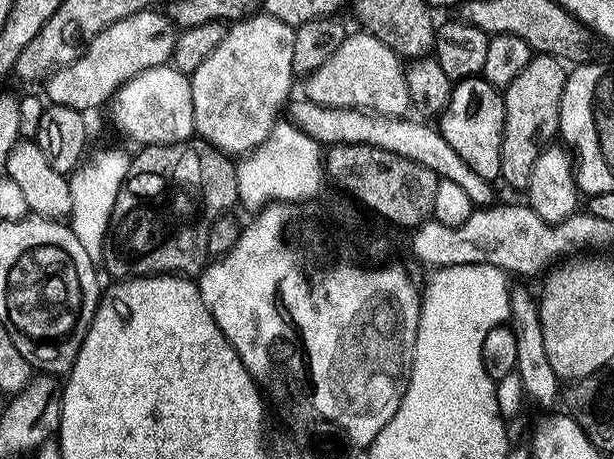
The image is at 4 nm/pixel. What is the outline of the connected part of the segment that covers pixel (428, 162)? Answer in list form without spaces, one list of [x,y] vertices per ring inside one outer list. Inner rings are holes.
[[[419,124],[423,126],[415,125],[392,125],[390,128],[380,129],[380,134],[377,135],[378,141],[384,146],[388,146],[391,150],[396,150],[401,156],[413,160],[413,164],[423,167],[424,170],[431,174],[449,176],[449,180],[453,180],[453,184],[457,184],[457,188],[461,188],[461,192],[465,192],[465,200],[469,200],[469,208],[472,214],[477,212],[504,211],[512,209],[517,205],[516,199],[502,184],[481,180],[481,176],[477,176],[465,164],[465,160],[461,160],[461,154],[453,148],[444,133],[439,131],[438,134],[437,131],[430,130],[427,127],[430,125],[427,124]]]

